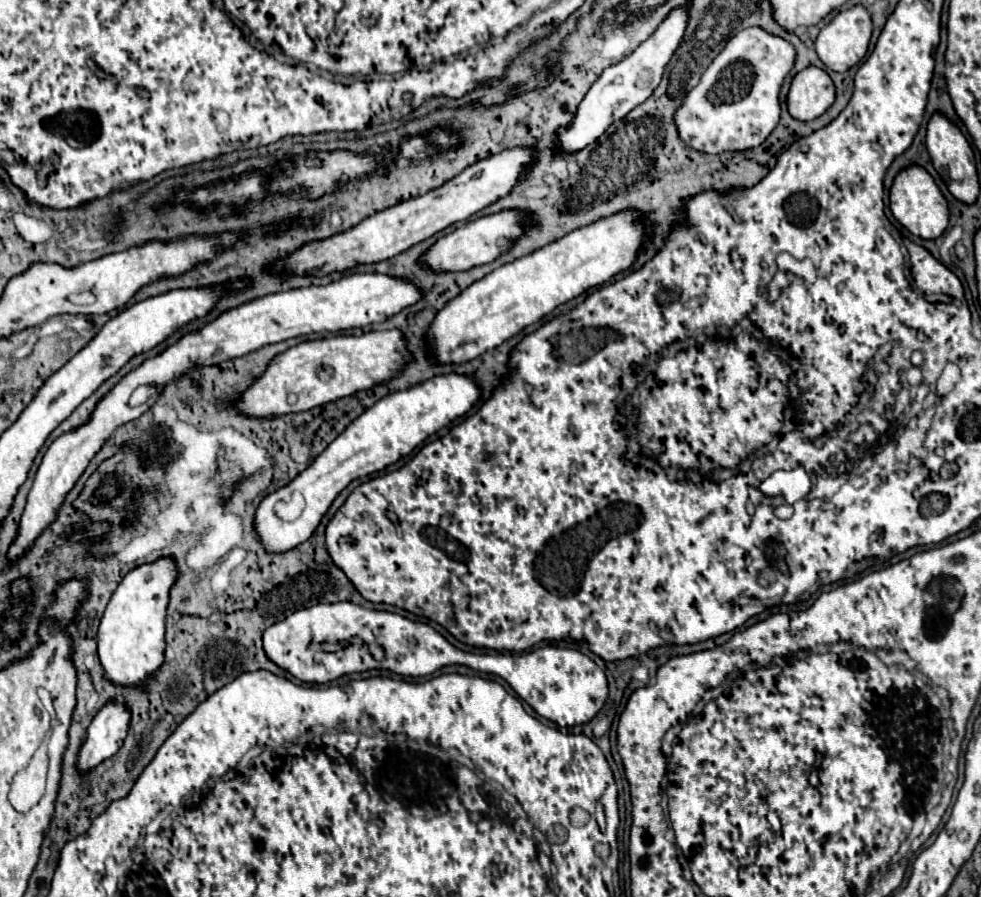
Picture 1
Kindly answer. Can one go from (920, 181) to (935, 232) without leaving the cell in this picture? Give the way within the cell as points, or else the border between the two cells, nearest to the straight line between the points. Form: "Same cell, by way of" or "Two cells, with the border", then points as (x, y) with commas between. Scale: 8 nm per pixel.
Same cell, by way of (917, 208), (929, 212)

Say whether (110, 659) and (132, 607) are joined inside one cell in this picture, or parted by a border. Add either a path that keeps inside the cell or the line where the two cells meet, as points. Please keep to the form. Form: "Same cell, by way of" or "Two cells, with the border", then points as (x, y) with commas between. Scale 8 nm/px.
Same cell, by way of (132, 633)

